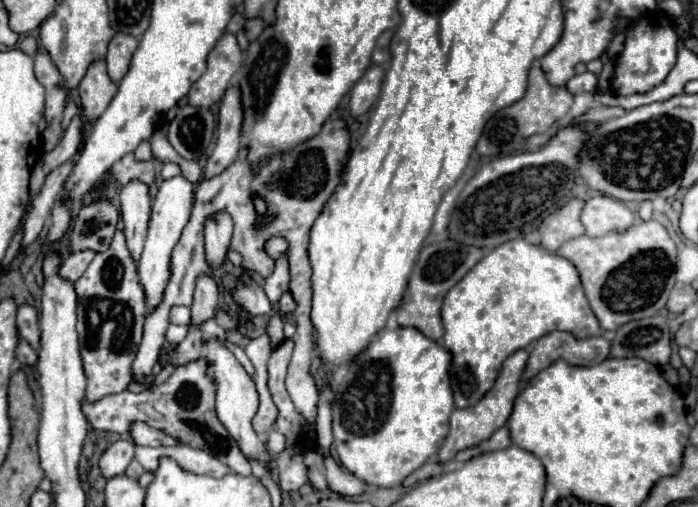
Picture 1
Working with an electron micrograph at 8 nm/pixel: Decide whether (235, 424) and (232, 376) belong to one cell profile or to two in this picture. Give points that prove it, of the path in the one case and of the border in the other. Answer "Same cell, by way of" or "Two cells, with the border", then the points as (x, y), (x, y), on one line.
Same cell, by way of (233, 423), (231, 401)

